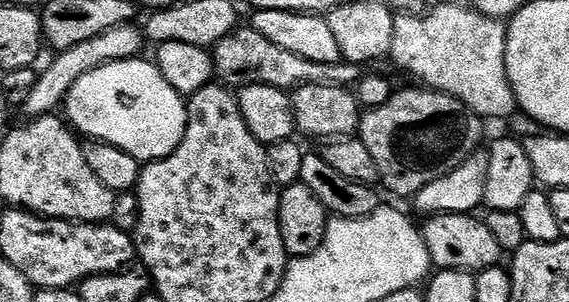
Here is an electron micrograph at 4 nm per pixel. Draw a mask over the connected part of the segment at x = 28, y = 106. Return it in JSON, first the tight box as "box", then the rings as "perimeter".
{"box":[23,24,146,119],"perimeter":[[[129,24],[110,28],[110,32],[102,32],[94,36],[94,40],[86,40],[83,44],[74,44],[74,48],[59,51],[55,55],[56,59],[44,71],[42,69],[39,71],[34,84],[34,92],[30,92],[30,96],[23,104],[23,113],[28,113],[27,117],[33,119],[43,118],[46,114],[59,111],[58,108],[60,106],[61,109],[72,85],[82,76],[86,76],[86,72],[94,72],[94,68],[111,62],[124,62],[127,58],[139,58],[142,54],[140,49],[143,46],[146,46],[143,29],[139,25]]]}

